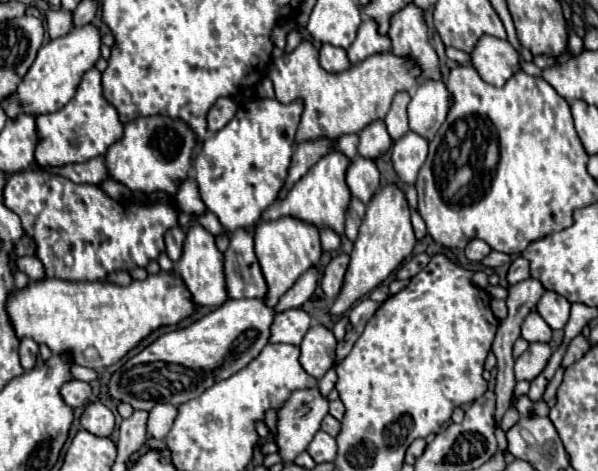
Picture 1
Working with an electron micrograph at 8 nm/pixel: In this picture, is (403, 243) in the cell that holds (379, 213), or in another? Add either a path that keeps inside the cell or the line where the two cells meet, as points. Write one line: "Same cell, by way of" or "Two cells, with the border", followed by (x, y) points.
Same cell, by way of (396, 245)

